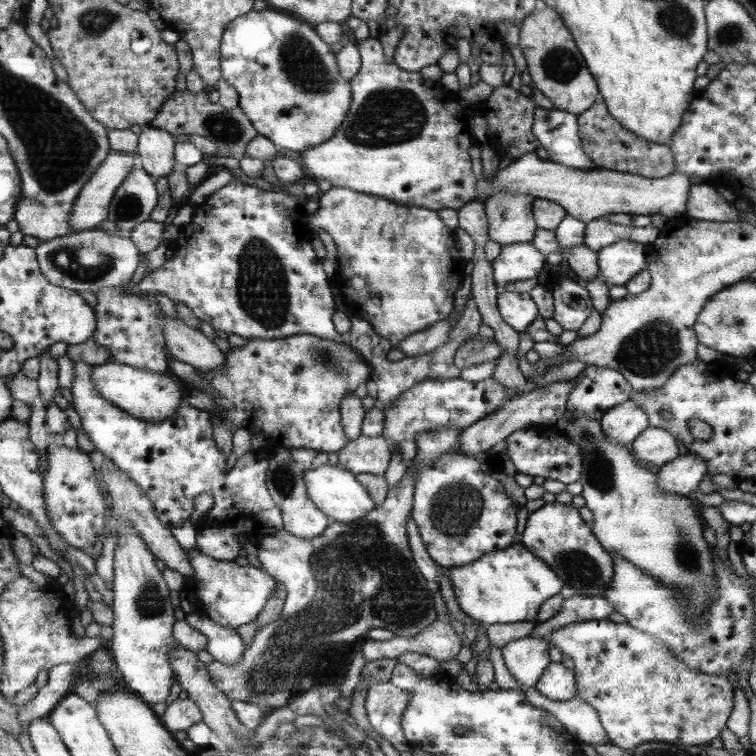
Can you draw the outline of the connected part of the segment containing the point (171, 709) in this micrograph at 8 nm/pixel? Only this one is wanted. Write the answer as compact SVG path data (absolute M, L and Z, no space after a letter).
M184 696L168 705L162 720L165 720L166 728L176 734L178 730L187 731L190 726L203 720L203 715L198 704Z

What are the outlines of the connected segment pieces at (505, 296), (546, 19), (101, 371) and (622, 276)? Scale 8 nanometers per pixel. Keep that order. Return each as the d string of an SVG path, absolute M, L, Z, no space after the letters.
M507 288L497 294L497 305L502 318L519 333L530 327L541 315L530 293L519 293Z
M541 4L533 15L522 22L519 30L519 45L536 88L547 96L558 110L575 115L588 111L600 98L600 88L561 14Z
M111 360L92 367L90 379L104 401L110 401L130 416L144 420L144 422L152 422L152 424L158 424L162 420L169 419L170 416L176 415L177 408L180 407L185 395L185 391L179 389L169 373L160 374L136 369L129 365L114 363Z
M619 240L611 245L605 246L597 253L600 269L599 276L608 286L625 286L630 279L633 279L639 272L648 268L649 246L640 244L638 241Z

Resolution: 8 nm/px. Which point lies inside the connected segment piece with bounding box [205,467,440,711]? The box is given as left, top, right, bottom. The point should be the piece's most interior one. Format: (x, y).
(357, 576)

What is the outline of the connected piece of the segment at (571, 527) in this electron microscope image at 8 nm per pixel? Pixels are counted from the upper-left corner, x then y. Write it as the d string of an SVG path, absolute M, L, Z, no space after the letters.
M555 501L542 505L527 516L521 543L530 552L542 557L565 584L574 587L581 595L600 596L610 579L613 579L611 554L605 551L593 532L582 520L579 508Z

